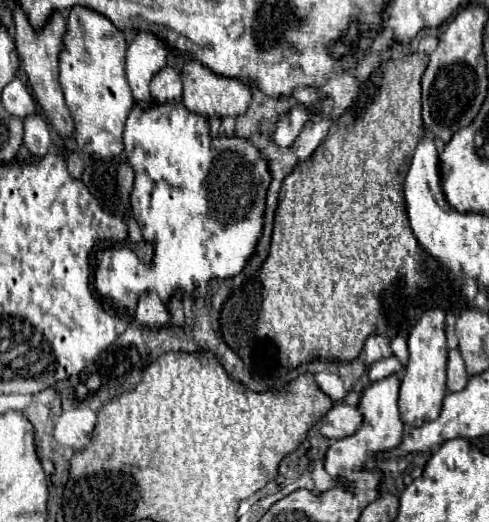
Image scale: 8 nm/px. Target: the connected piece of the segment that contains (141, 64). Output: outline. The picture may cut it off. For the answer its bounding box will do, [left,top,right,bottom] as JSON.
[126,32,166,108]

